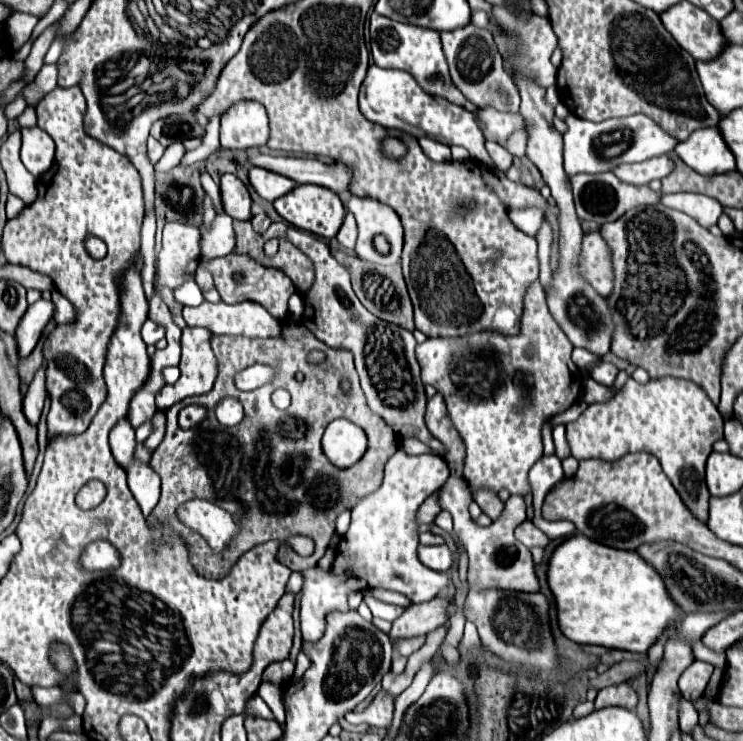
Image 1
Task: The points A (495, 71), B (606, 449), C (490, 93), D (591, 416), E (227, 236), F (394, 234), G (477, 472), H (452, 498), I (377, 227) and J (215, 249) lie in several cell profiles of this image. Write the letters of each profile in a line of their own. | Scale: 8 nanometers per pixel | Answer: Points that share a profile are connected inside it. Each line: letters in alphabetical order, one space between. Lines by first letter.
A C
B D
E J
F I
G
H

